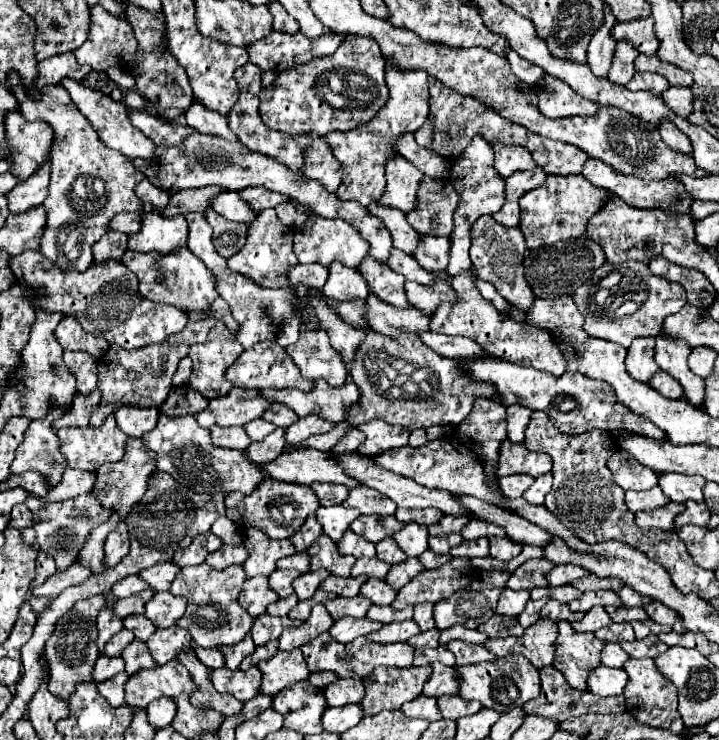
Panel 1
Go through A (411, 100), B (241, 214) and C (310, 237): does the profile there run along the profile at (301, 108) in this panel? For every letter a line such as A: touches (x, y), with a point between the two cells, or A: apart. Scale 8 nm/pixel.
A: touches (376, 112)
B: apart
C: apart

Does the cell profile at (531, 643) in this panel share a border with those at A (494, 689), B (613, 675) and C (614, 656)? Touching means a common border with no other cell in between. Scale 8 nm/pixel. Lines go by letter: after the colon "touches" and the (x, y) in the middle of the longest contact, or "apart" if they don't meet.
A: touches (522, 655)
B: apart
C: apart

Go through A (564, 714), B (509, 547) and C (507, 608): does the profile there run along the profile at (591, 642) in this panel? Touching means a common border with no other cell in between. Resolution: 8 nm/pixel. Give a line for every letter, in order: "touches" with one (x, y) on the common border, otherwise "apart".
A: touches (566, 680)
B: apart
C: apart

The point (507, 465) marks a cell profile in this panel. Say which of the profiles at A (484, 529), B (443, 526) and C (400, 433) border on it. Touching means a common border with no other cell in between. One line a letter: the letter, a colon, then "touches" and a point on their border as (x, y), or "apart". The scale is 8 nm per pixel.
A: apart
B: apart
C: apart

